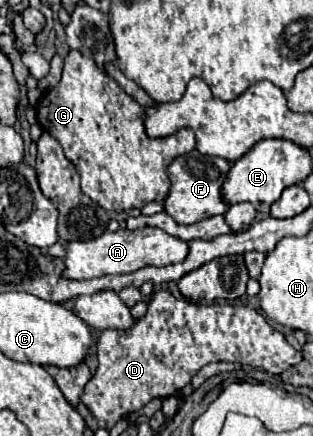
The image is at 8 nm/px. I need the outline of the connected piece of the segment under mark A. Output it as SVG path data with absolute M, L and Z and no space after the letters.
M119 228L117 232L105 230L99 238L65 244L65 270L61 276L67 280L91 280L107 274L129 274L143 266L167 266L183 262L187 250L187 242L169 236L161 228L141 228L133 232L127 228Z

